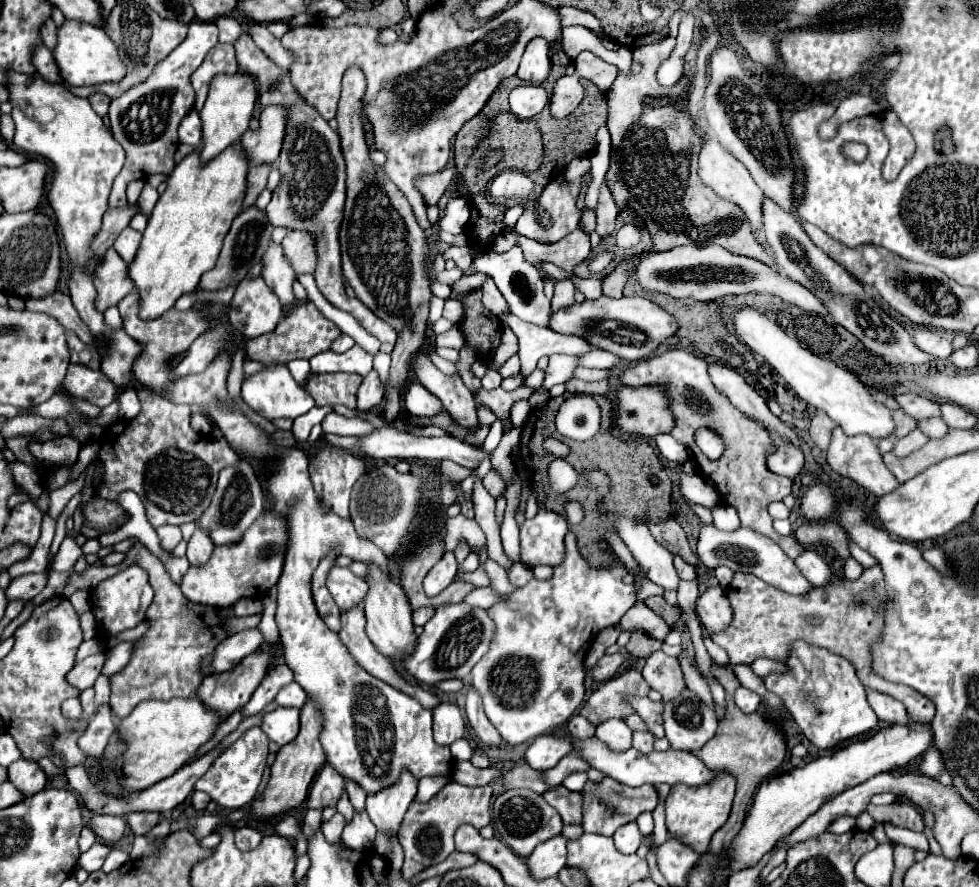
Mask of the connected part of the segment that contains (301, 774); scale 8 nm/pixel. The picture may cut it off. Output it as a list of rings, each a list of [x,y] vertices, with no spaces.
[[[309,695],[305,705],[301,707],[301,729],[299,729],[299,735],[297,735],[297,739],[293,739],[291,743],[287,743],[287,745],[283,745],[279,749],[279,753],[275,757],[275,763],[271,767],[271,779],[269,779],[269,783],[265,787],[265,793],[249,809],[253,817],[267,819],[267,817],[279,815],[283,811],[295,809],[297,805],[301,805],[305,801],[315,773],[325,763],[325,751],[323,751],[321,741],[319,741],[319,733],[321,731],[323,731],[323,717],[321,717],[319,707],[315,705],[313,697]]]

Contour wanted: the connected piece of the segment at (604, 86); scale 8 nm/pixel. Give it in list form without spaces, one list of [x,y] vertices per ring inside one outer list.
[[[581,53],[575,59],[575,75],[595,83],[601,93],[607,93],[611,89],[617,73],[619,73],[619,69],[615,65],[605,63],[603,59],[599,59],[593,53]]]

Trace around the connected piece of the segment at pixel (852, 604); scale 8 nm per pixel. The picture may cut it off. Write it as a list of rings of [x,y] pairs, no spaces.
[[[865,569],[863,575],[855,583],[829,583],[829,593],[805,593],[805,595],[789,595],[781,589],[767,585],[749,573],[735,573],[733,581],[727,587],[729,603],[733,609],[733,621],[727,629],[711,633],[711,639],[723,647],[729,655],[729,665],[749,665],[757,657],[783,659],[789,651],[789,643],[795,639],[803,639],[811,645],[825,647],[833,653],[849,659],[861,683],[869,689],[877,689],[899,699],[913,721],[931,723],[935,715],[935,703],[921,695],[915,689],[891,683],[879,675],[875,675],[871,663],[871,647],[883,639],[885,627],[885,575],[881,569]]]

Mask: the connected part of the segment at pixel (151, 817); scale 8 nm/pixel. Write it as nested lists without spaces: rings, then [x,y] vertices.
[[[131,813],[127,817],[127,823],[133,835],[145,835],[159,823],[159,819],[161,819],[159,813]]]

